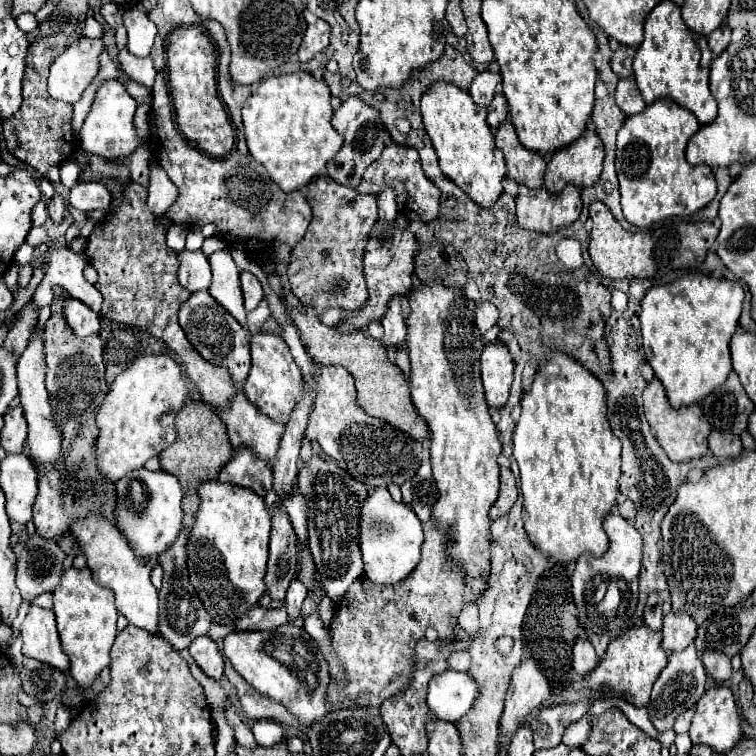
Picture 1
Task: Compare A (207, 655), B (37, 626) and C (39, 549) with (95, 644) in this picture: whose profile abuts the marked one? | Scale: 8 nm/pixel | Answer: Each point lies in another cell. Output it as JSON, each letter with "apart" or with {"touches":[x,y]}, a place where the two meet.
{"A":"apart","B":{"touches":[60,640]},"C":{"touches":[60,581]}}

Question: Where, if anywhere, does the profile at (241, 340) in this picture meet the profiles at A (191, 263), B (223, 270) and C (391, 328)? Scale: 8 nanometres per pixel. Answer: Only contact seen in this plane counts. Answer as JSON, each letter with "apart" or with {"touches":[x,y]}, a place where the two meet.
{"A":{"touches":[200,290]},"B":{"touches":[226,310]},"C":"apart"}

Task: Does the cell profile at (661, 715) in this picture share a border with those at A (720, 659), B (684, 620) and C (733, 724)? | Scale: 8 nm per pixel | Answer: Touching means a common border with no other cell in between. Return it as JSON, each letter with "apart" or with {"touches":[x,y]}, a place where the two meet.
{"A":{"touches":[703,666]},"B":{"touches":[681,649]},"C":{"touches":[702,694]}}

